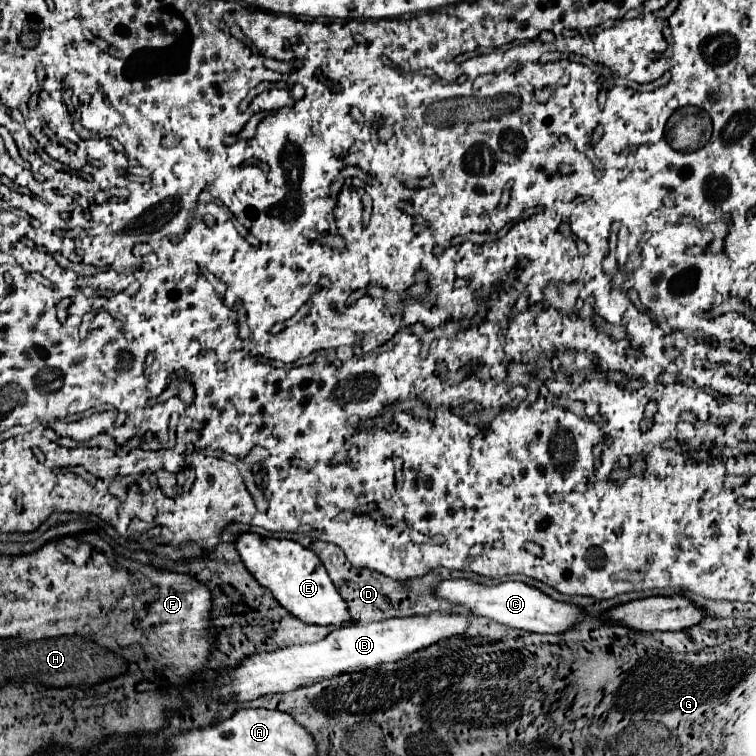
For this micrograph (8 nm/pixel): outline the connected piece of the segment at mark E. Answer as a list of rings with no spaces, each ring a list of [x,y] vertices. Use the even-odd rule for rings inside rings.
[[[252,533],[240,535],[236,541],[236,549],[246,569],[254,575],[254,579],[262,587],[270,589],[274,599],[300,621],[308,625],[332,625],[332,627],[352,625],[346,601],[336,591],[322,561],[312,549],[302,547],[300,543],[290,539],[266,539]]]

